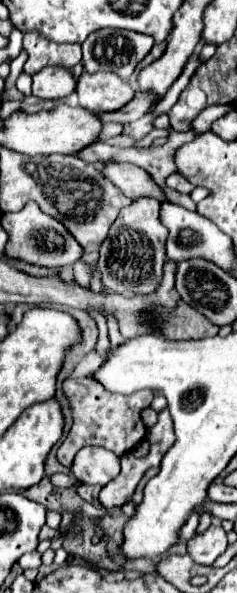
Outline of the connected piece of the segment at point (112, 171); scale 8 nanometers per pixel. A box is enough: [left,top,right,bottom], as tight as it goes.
[100,162,166,200]

